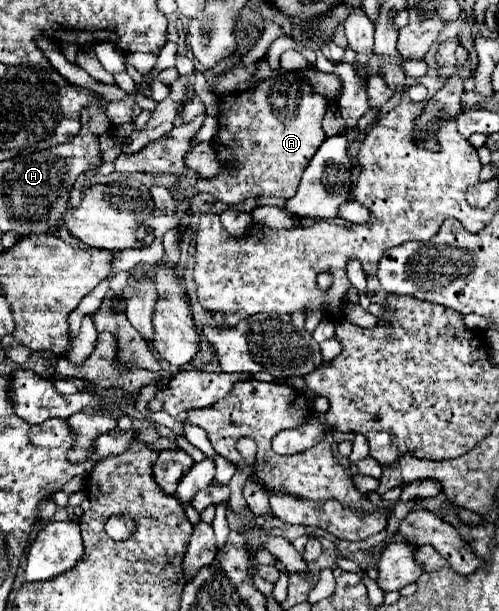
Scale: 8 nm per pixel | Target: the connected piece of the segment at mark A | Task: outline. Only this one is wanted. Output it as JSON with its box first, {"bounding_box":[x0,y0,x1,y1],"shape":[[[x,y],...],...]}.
{"bounding_box":[108,74,328,280],"shape":[[[294,74],[274,76],[262,80],[256,88],[244,92],[228,92],[218,96],[218,132],[212,140],[212,148],[216,158],[220,160],[220,170],[212,178],[198,176],[196,182],[177,198],[176,216],[158,216],[147,220],[151,226],[154,240],[150,246],[138,250],[118,250],[112,258],[112,272],[108,280],[120,270],[132,270],[134,266],[156,266],[162,256],[162,239],[164,234],[176,227],[189,207],[189,197],[194,192],[212,194],[216,200],[226,204],[238,204],[246,198],[290,198],[298,188],[298,180],[302,176],[302,168],[306,168],[306,160],[314,156],[314,148],[326,140],[322,130],[322,118],[326,114],[328,102],[314,94],[314,90],[306,84],[298,84]]]}

